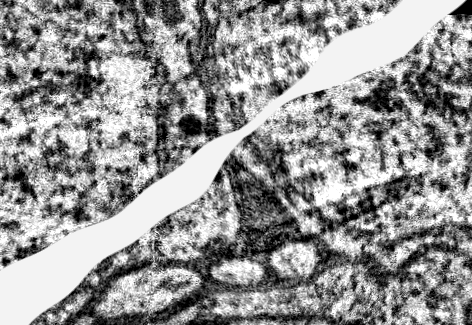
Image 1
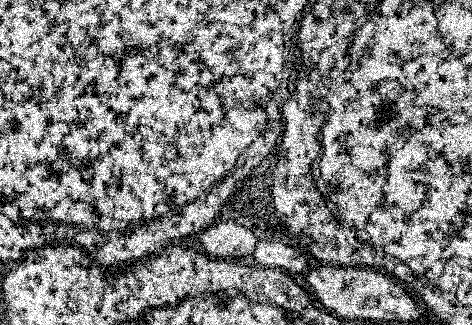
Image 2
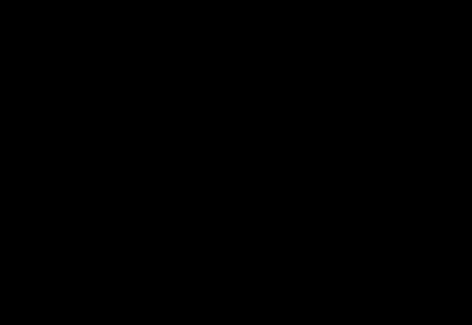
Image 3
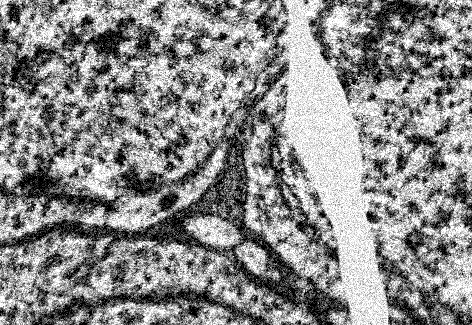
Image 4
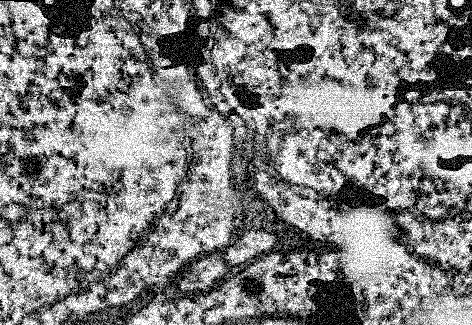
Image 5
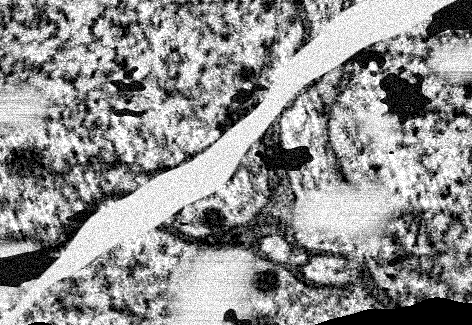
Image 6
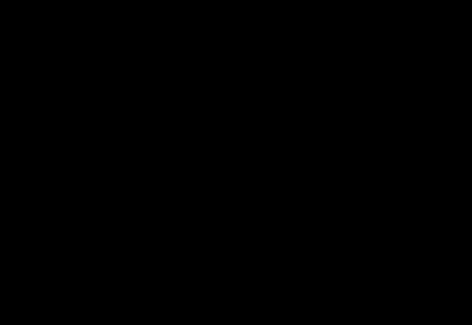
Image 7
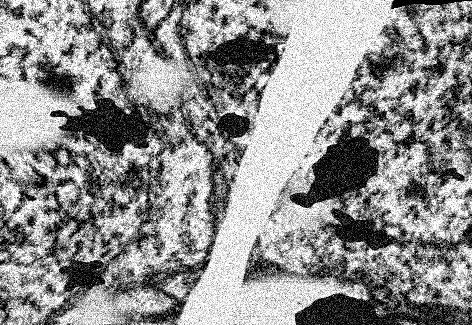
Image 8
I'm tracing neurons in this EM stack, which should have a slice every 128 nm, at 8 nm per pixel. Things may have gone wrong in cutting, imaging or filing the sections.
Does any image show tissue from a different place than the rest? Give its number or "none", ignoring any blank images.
none

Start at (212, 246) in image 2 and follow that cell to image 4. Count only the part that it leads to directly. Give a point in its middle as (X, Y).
(214, 231)

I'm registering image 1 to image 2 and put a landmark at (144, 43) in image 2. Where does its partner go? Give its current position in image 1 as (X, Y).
(338, 22)

